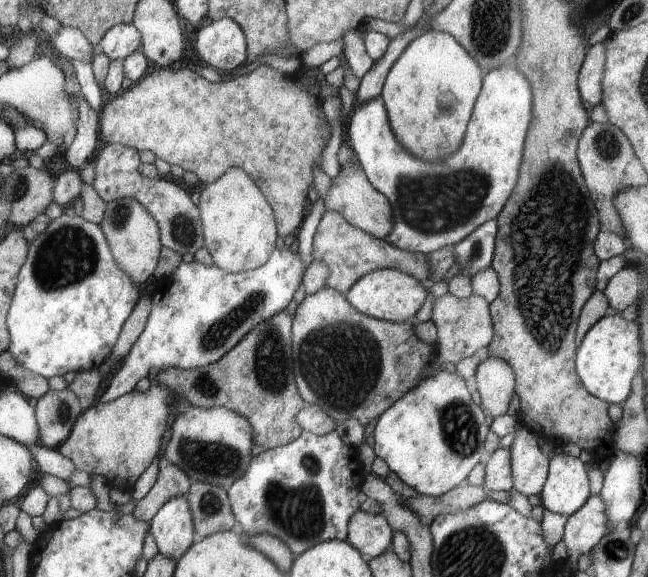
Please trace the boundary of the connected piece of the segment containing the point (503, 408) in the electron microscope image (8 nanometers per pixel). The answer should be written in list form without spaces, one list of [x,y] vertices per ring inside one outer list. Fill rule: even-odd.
[[[489,355],[478,365],[475,377],[482,406],[491,418],[506,413],[515,392],[515,372],[510,364],[502,357]]]

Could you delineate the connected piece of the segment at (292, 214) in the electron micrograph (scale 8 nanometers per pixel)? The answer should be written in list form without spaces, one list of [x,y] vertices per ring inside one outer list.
[[[262,64],[233,80],[214,83],[188,68],[173,72],[170,67],[153,67],[132,88],[119,92],[106,101],[99,114],[99,135],[106,142],[128,145],[139,153],[154,152],[168,164],[178,164],[186,172],[196,174],[201,186],[220,179],[229,168],[246,168],[246,172],[250,172],[254,182],[265,193],[266,200],[273,205],[281,237],[297,236],[306,220],[304,210],[308,188],[312,186],[314,178],[312,170],[314,166],[320,166],[322,152],[326,148],[326,142],[330,140],[330,128],[326,128],[322,110],[318,108],[317,92],[305,89],[302,72],[299,68],[295,74],[288,75]]]

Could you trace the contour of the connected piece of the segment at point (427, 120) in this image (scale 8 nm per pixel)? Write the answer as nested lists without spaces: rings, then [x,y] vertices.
[[[444,31],[423,32],[405,48],[386,77],[381,96],[385,100],[394,136],[415,157],[423,161],[446,159],[461,148],[472,118],[476,98],[481,94],[482,67],[455,37]]]

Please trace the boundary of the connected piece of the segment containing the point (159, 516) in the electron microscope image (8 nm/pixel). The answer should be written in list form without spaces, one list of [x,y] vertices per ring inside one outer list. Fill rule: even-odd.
[[[176,495],[163,504],[149,522],[159,552],[176,561],[192,547],[196,525],[192,524],[190,507],[187,496]]]

